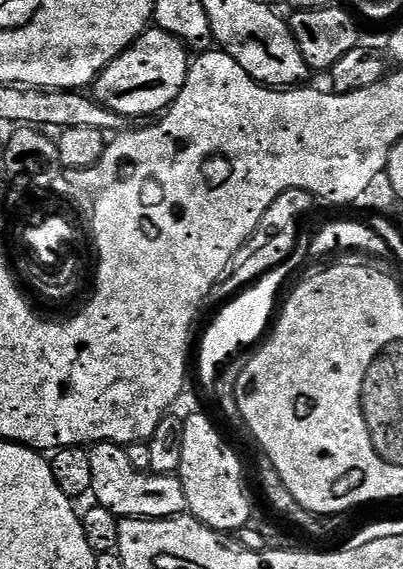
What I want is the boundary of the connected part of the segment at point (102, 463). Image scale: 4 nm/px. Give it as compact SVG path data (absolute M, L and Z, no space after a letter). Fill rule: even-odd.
M98 443L95 444L87 452L87 457L88 457L88 476L91 479L91 490L90 490L90 495L91 498L96 498L93 499L99 506L105 507L106 509L110 509L112 511L112 514L117 516L117 517L131 517L133 519L170 519L173 517L180 517L185 514L185 512L188 511L188 502L186 501L186 495L184 493L184 490L182 489L182 485L180 484L179 478L175 474L170 474L170 475L158 475L156 474L155 471L151 469L143 469L144 471L139 471L138 468L135 467L134 464L132 464L132 459L130 456L127 455L125 448L123 446L117 445L115 443Z

